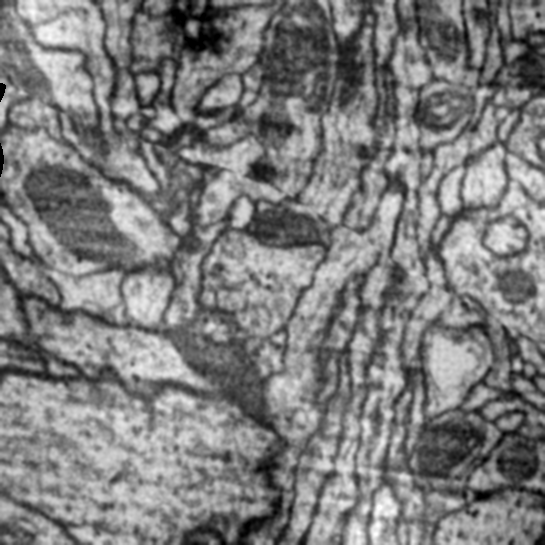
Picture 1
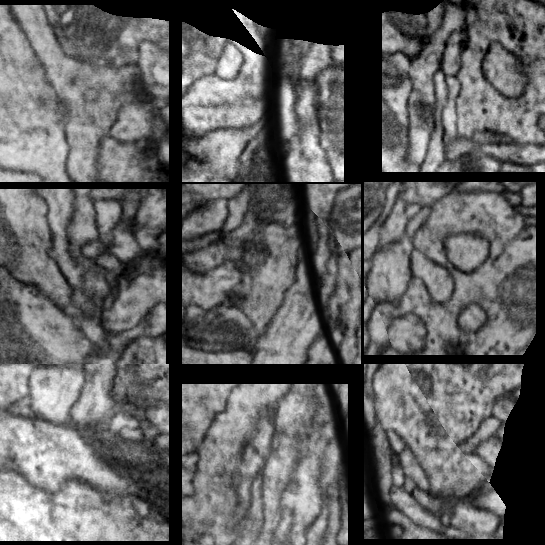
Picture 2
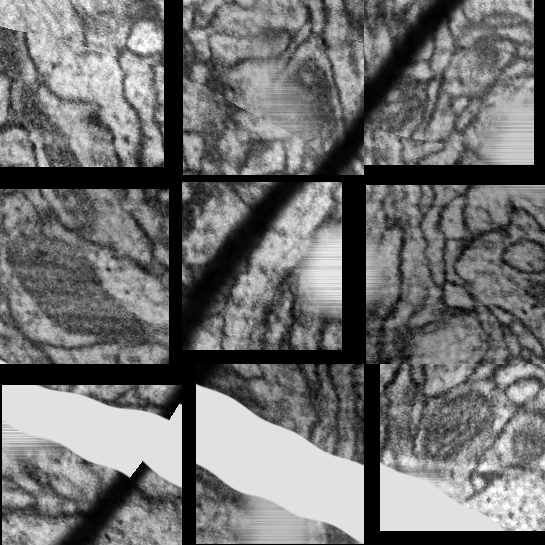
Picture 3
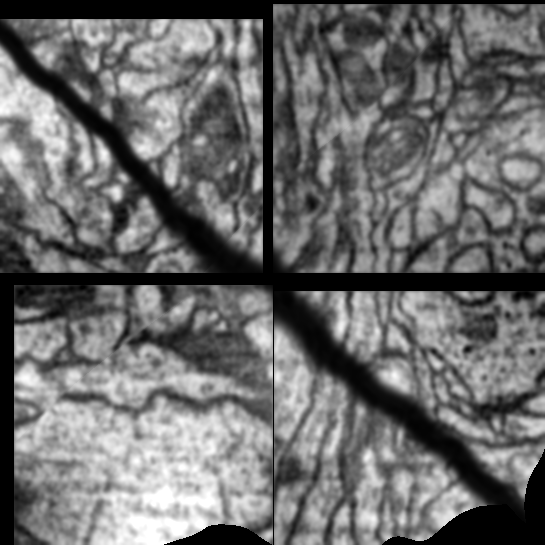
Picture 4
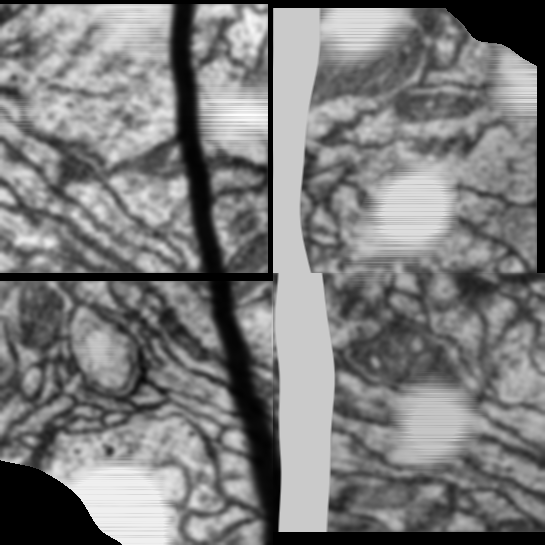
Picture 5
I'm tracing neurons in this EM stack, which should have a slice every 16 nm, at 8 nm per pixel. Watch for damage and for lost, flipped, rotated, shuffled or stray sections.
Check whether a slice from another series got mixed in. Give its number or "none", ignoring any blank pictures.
none

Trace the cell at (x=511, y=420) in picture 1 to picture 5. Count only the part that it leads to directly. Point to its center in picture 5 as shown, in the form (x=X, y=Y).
(x=29, y=384)

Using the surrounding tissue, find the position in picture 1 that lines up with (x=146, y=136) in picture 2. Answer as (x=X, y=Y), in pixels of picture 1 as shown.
(x=173, y=11)

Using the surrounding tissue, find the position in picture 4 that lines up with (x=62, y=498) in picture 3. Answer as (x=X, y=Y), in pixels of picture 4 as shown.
(x=22, y=405)

